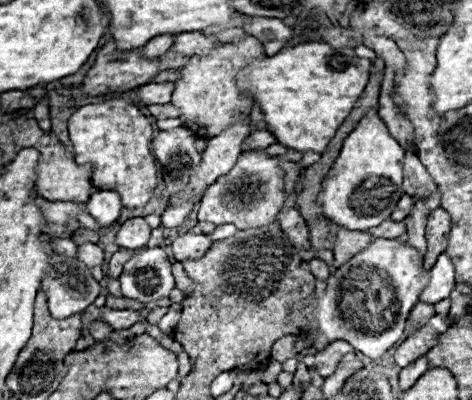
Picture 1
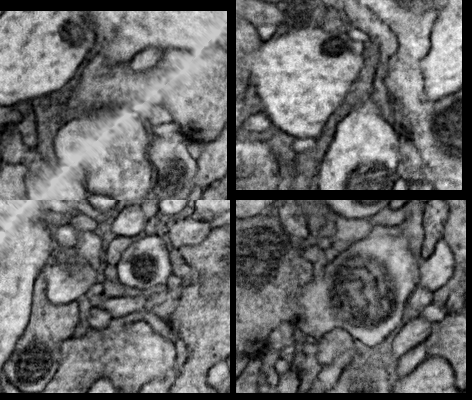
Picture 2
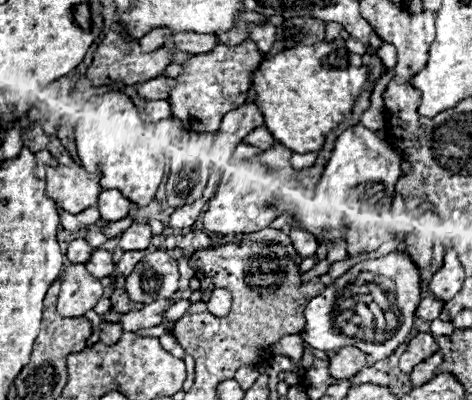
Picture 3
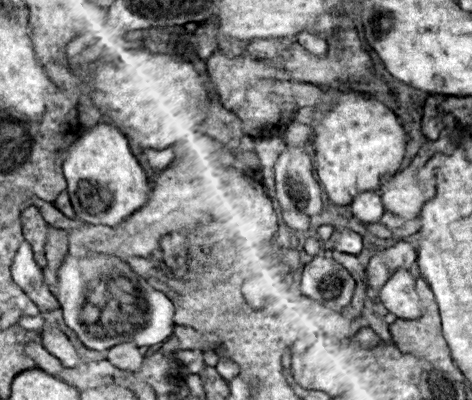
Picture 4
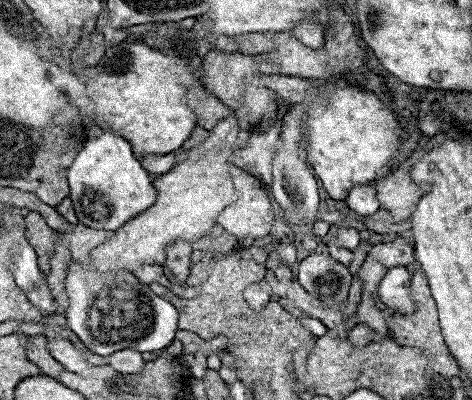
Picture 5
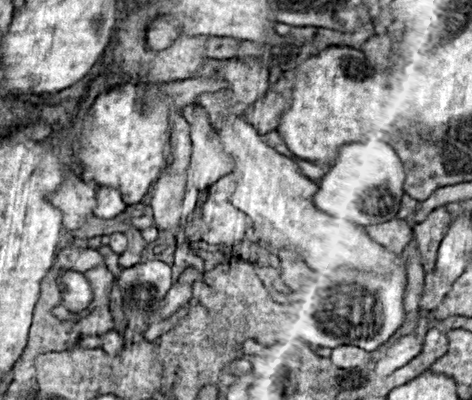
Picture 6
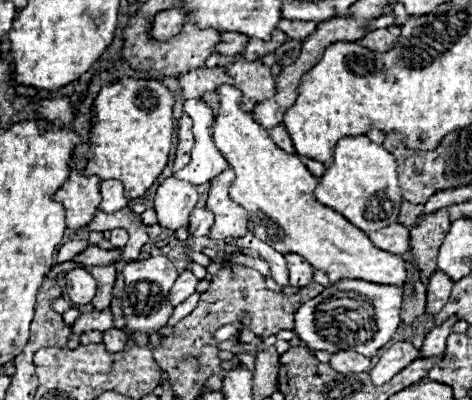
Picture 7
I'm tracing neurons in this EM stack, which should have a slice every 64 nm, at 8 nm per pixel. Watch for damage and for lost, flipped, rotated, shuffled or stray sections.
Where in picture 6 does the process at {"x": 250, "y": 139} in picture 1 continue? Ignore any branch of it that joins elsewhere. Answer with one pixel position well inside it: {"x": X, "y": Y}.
{"x": 274, "y": 140}

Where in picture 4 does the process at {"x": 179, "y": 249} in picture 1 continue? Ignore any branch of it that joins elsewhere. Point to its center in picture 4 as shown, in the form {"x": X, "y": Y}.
{"x": 285, "y": 239}

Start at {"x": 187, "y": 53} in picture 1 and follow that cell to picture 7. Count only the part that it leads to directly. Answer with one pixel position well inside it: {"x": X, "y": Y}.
{"x": 231, "y": 44}

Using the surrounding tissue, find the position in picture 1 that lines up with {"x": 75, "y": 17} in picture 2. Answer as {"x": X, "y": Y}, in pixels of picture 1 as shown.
{"x": 90, "y": 2}

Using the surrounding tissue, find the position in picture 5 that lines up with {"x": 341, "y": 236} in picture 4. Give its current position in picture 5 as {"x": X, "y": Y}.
{"x": 338, "y": 231}

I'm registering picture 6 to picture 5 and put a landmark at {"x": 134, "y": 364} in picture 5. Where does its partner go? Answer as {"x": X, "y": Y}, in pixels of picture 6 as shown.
{"x": 338, "y": 359}

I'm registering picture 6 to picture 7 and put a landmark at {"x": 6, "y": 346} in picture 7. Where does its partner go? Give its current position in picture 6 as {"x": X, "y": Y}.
{"x": 4, "y": 351}

